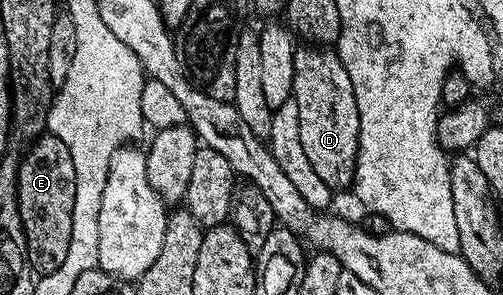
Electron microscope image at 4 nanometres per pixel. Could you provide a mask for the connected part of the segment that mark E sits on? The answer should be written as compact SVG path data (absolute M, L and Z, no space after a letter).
M45 133L31 140L29 149L20 159L16 178L18 209L28 246L28 262L40 275L54 273L70 253L70 229L74 221L74 189L76 174L70 149L62 137Z

